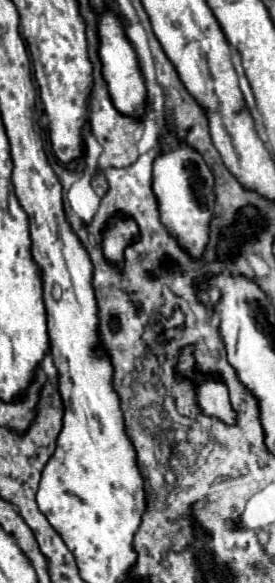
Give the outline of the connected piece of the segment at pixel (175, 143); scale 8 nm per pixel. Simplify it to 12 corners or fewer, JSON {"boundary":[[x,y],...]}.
{"boundary":[[173,134],[153,164],[161,220],[193,258],[207,244],[213,174]]}

